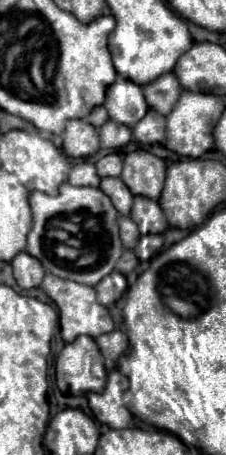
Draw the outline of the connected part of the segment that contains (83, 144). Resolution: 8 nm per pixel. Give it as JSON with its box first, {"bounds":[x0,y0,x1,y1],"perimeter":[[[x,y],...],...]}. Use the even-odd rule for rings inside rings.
{"bounds":[62,119,100,159],"perimeter":[[[84,119],[68,121],[62,149],[72,159],[94,155],[100,149],[98,131],[88,121],[84,121]]]}

